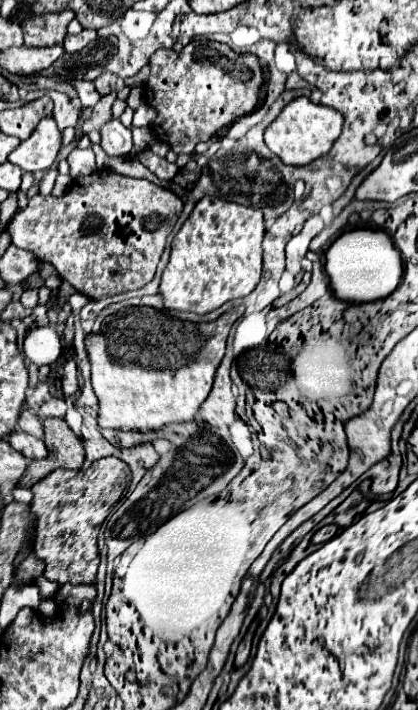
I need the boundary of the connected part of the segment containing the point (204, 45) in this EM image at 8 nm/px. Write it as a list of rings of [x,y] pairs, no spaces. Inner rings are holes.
[[[197,39],[179,53],[159,49],[149,59],[151,75],[145,85],[147,105],[157,111],[153,129],[171,149],[191,155],[199,141],[209,141],[221,127],[249,115],[259,97],[263,71],[255,55],[239,55],[223,43]]]

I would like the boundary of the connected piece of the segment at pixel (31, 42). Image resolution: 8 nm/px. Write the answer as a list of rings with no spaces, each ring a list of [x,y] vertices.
[[[65,9],[59,13],[49,13],[41,17],[27,17],[23,19],[23,35],[27,47],[53,47],[63,45],[63,39],[67,35],[67,25],[75,15]]]

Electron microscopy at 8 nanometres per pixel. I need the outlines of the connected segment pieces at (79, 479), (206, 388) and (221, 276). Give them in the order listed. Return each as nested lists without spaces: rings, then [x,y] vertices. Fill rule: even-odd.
[[[105,457],[95,461],[95,465],[87,471],[55,469],[31,487],[31,511],[37,517],[35,555],[45,561],[43,575],[49,581],[57,581],[59,585],[81,585],[83,581],[95,581],[99,567],[99,529],[113,505],[123,497],[129,481],[131,469],[127,469],[127,465],[117,457]]]
[[[127,307],[105,317],[99,333],[85,337],[85,349],[91,365],[91,385],[99,399],[99,427],[119,431],[157,431],[169,423],[191,421],[203,401],[209,397],[213,375],[225,355],[225,345],[233,323],[243,315],[245,307],[233,307],[215,321],[193,323],[173,317],[153,307]]]
[[[203,197],[171,243],[171,259],[159,285],[165,307],[203,315],[225,301],[249,295],[261,279],[263,233],[261,209],[219,197]]]

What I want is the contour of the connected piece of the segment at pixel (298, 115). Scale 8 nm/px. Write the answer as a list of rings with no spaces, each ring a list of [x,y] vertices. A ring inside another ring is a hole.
[[[297,97],[283,107],[279,117],[265,129],[267,147],[287,165],[305,165],[323,157],[341,135],[343,115],[331,107],[315,105],[307,97]]]

